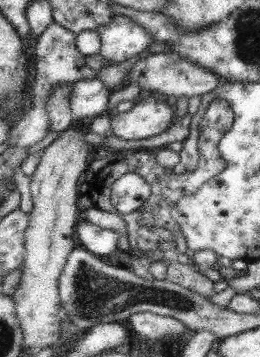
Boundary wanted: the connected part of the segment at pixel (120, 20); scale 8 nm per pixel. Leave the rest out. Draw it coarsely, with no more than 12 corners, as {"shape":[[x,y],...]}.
{"shape":[[127,16],[96,31],[98,54],[117,64],[141,53],[152,36]]}

